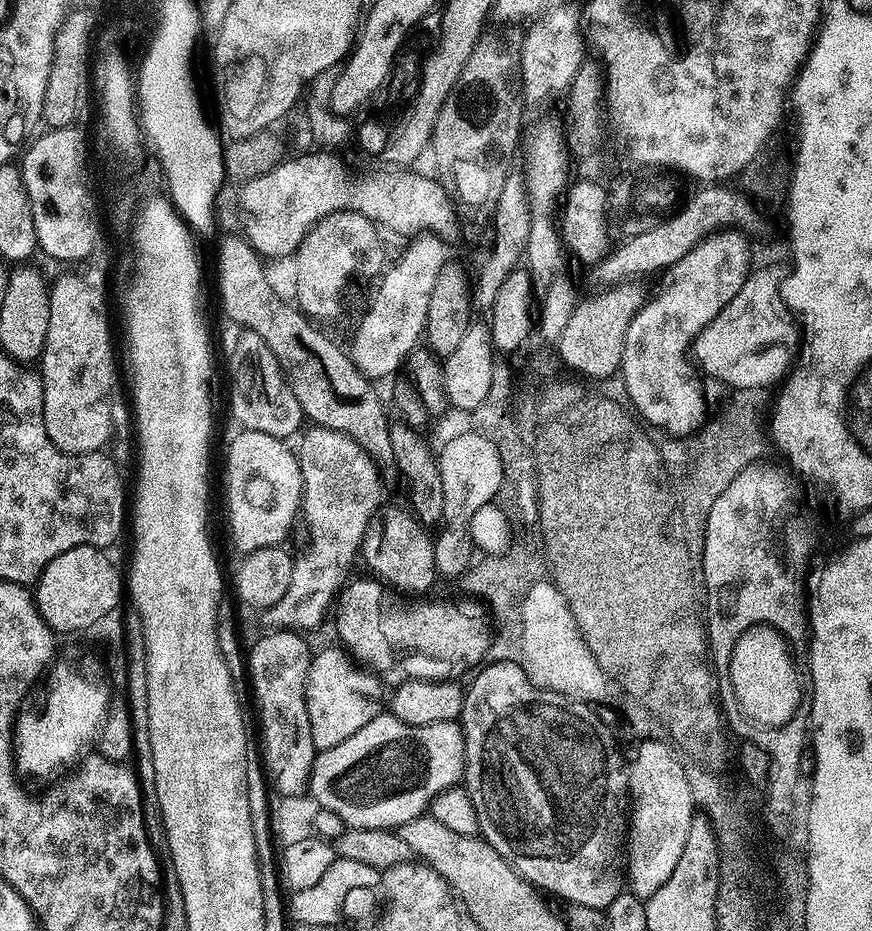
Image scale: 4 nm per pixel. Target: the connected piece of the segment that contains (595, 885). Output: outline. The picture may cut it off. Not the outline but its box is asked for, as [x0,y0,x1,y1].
[459,661,630,910]

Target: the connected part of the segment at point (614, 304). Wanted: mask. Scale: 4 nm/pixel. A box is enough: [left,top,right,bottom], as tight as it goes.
[558,282,646,373]

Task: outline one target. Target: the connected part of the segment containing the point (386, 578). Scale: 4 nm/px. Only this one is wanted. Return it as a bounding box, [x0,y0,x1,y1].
[360,507,436,598]

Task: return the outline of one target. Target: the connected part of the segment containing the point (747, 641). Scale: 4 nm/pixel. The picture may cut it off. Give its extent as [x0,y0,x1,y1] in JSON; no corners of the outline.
[730,625,802,727]

